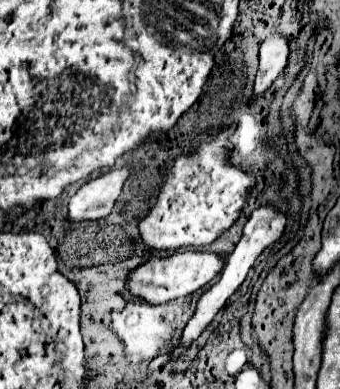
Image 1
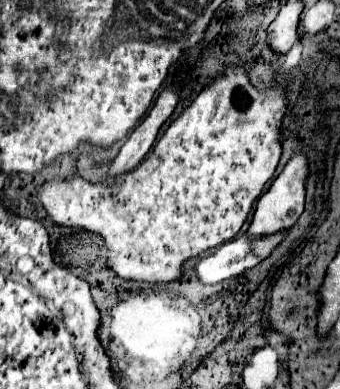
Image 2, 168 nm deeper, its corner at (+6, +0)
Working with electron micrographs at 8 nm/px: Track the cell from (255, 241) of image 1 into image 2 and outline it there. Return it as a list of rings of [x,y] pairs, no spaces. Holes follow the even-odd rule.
[[[296,153],[288,161],[284,171],[272,181],[270,189],[258,199],[252,223],[250,223],[248,231],[246,231],[248,237],[280,233],[284,229],[290,229],[296,223],[296,219],[304,211],[304,179],[306,179],[306,175],[308,175],[308,161],[306,161],[306,157],[302,153]]]

